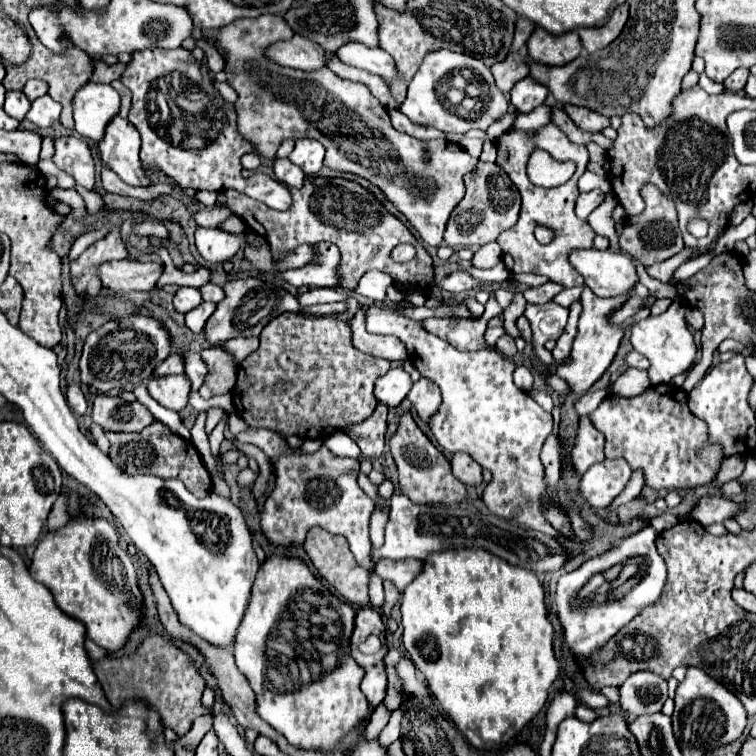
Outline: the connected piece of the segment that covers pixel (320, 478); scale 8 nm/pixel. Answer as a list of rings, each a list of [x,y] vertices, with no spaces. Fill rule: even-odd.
[[[258,428],[236,434],[236,440],[256,444],[274,464],[276,486],[266,498],[260,518],[262,530],[272,544],[302,544],[312,526],[322,526],[332,534],[346,536],[356,562],[366,570],[374,570],[372,544],[368,538],[368,518],[374,504],[358,486],[358,460],[338,458],[326,446],[308,456],[298,454],[278,434]]]

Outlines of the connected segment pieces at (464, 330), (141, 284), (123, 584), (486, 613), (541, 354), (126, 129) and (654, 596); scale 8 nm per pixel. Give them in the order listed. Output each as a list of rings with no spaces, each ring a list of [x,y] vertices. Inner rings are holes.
[[[491,293],[485,304],[483,315],[476,320],[458,320],[458,318],[428,318],[424,326],[428,332],[448,340],[458,350],[496,350],[484,341],[488,321],[500,315],[503,309],[498,304],[494,293]]]
[[[112,260],[100,266],[102,286],[112,288],[116,294],[130,290],[152,290],[158,278],[164,274],[162,262],[136,262],[136,260]]]
[[[80,516],[56,532],[46,532],[32,556],[30,574],[50,588],[62,612],[84,622],[88,638],[104,650],[122,650],[144,618],[138,572],[128,552],[118,546],[118,534],[106,518]]]
[[[476,548],[476,550],[454,550],[454,552],[434,552],[434,556],[428,556],[424,560],[426,568],[420,576],[414,578],[412,584],[406,586],[404,598],[402,598],[402,626],[404,626],[404,648],[414,662],[414,666],[426,676],[428,688],[438,698],[442,708],[450,714],[458,730],[466,736],[466,740],[478,748],[478,750],[498,750],[502,748],[502,742],[510,742],[546,704],[548,700],[548,688],[558,678],[560,664],[556,659],[553,647],[554,627],[546,618],[546,604],[544,604],[544,588],[534,572],[526,572],[524,568],[514,568],[506,564],[506,560],[498,560],[498,556],[490,556],[490,552]],[[434,638],[434,650],[424,650],[424,640]]]
[[[546,302],[542,306],[528,304],[523,315],[532,324],[535,355],[542,363],[552,365],[554,363],[553,355],[545,349],[544,342],[550,338],[556,340],[564,332],[564,326],[568,322],[568,308],[558,306],[554,302]]]
[[[114,116],[100,140],[100,156],[124,182],[134,186],[150,184],[140,166],[140,132],[128,120]]]
[[[646,526],[640,532],[624,538],[618,548],[612,548],[600,556],[590,558],[578,570],[568,572],[558,580],[556,614],[564,628],[564,640],[566,640],[566,646],[572,656],[584,656],[584,660],[590,662],[590,656],[594,652],[602,650],[608,644],[608,640],[640,612],[640,608],[658,600],[664,580],[666,580],[666,564],[660,558],[660,554],[656,552],[656,546],[654,546],[656,536],[658,536],[658,532],[652,526]],[[634,558],[640,558],[640,568],[636,574],[626,576],[622,572],[618,580],[610,582],[610,590],[606,596],[586,596],[584,588],[594,576],[598,576],[598,574],[604,576],[604,572],[610,570],[612,566],[616,566],[616,564],[626,566],[626,562],[634,560]]]

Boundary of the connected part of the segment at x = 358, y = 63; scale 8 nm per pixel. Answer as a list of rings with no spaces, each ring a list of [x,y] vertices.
[[[350,42],[350,44],[344,44],[342,48],[338,48],[336,54],[344,64],[368,70],[372,74],[378,74],[384,80],[394,80],[398,76],[396,62],[382,48],[366,48],[364,44]]]

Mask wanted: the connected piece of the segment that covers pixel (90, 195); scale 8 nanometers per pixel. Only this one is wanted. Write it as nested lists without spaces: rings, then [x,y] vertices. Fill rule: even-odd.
[[[76,186],[76,190],[82,194],[82,198],[84,198],[84,202],[86,202],[88,214],[98,214],[98,212],[104,210],[104,198],[102,198],[102,194],[98,194],[96,190],[80,188],[80,186]]]

